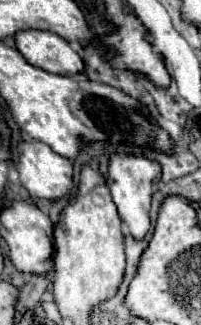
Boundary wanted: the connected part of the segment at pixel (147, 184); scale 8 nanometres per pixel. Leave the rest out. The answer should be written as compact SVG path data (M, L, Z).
M114 153L110 157L110 167L108 167L108 189L112 193L112 199L118 207L118 215L122 223L128 227L128 233L140 241L146 237L150 231L150 199L154 195L154 189L160 181L160 165L154 161L148 161L146 157L132 157L132 155L122 155Z

